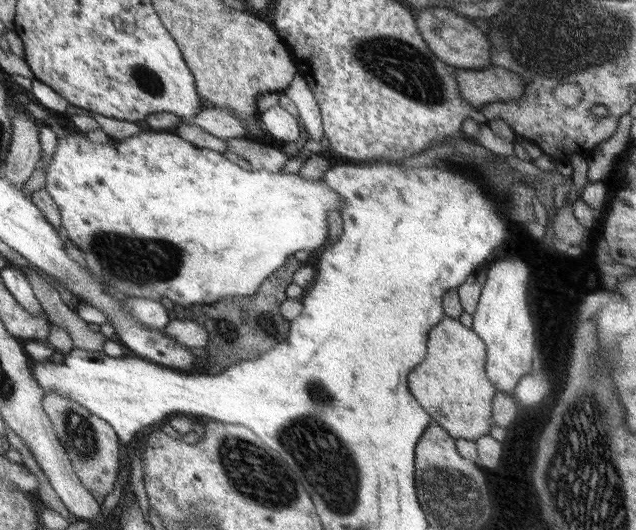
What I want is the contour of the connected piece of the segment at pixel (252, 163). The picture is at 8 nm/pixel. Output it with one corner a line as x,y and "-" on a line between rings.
252,138
227,139
226,143
228,149
224,156
249,171
281,172
287,160
290,159
282,151
254,141

